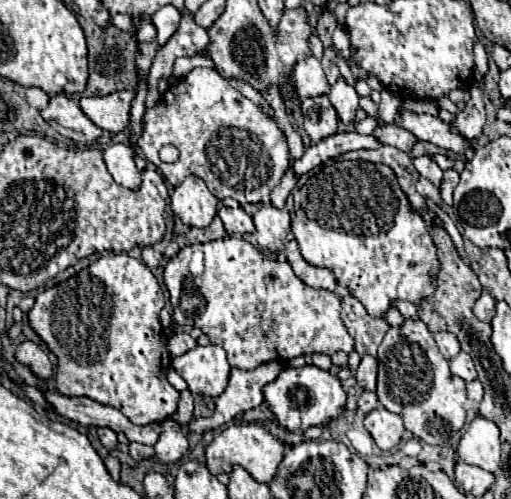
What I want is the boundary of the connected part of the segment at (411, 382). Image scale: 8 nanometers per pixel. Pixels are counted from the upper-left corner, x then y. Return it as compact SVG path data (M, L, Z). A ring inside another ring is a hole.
M406 319L402 327L390 327L378 347L378 401L384 409L402 417L404 427L424 443L442 445L466 421L466 383L450 373L448 359L438 351L432 333L418 319Z

